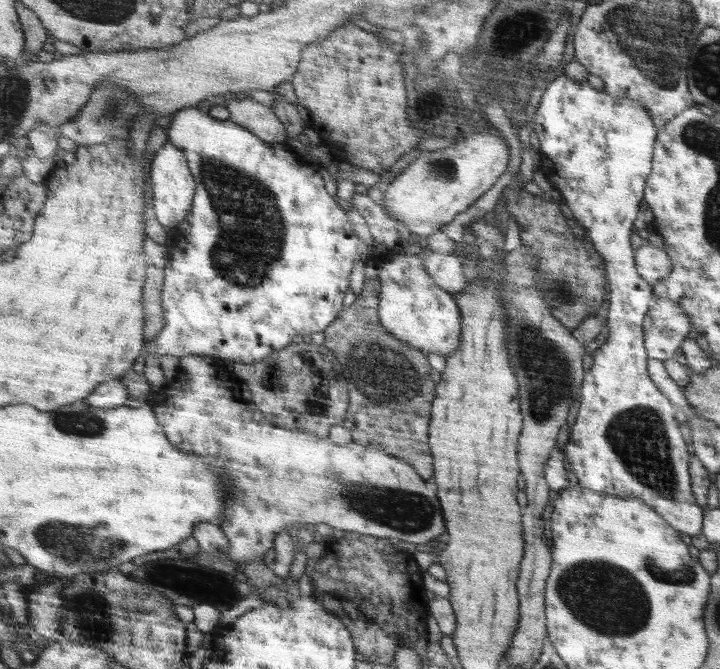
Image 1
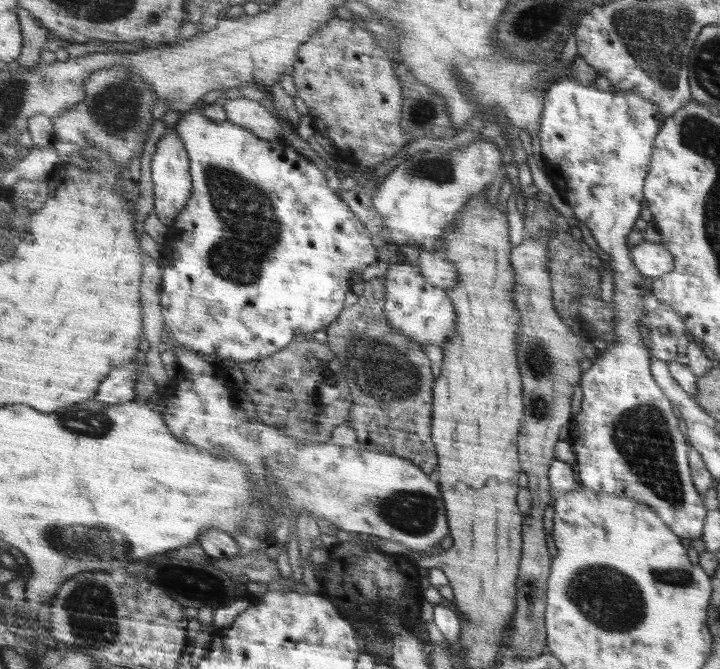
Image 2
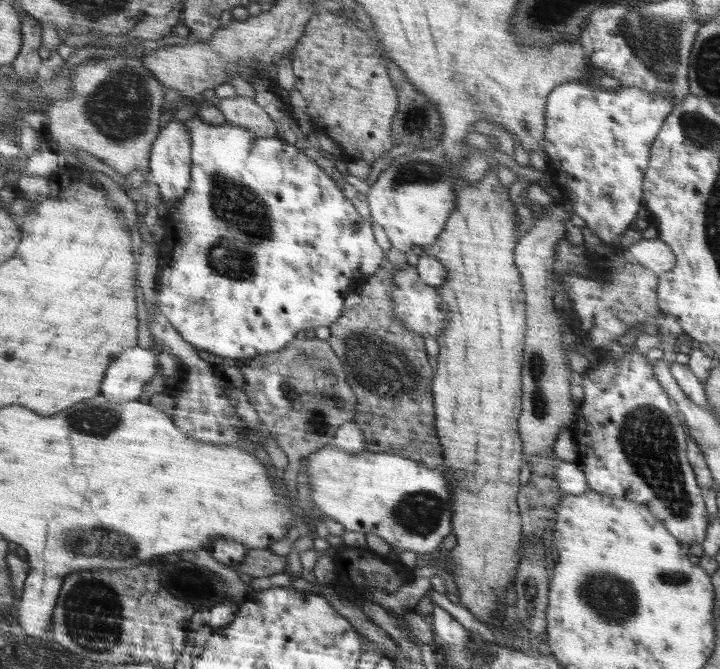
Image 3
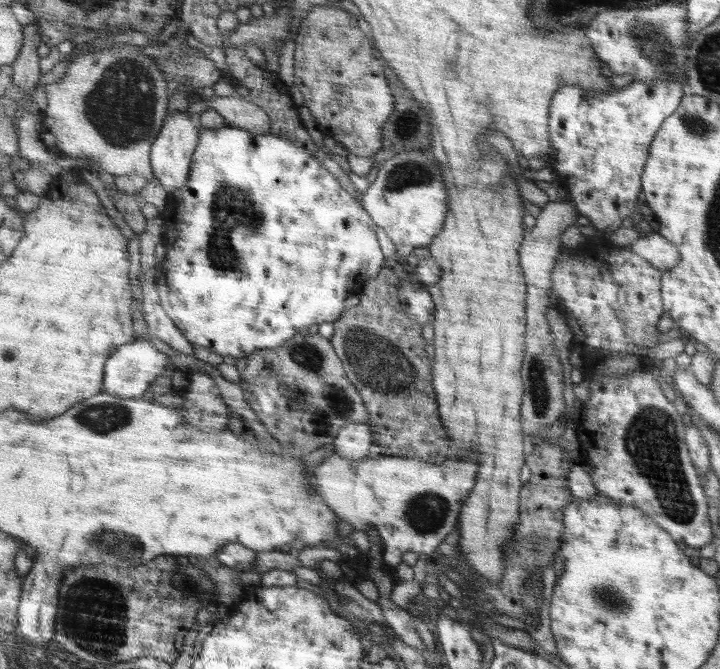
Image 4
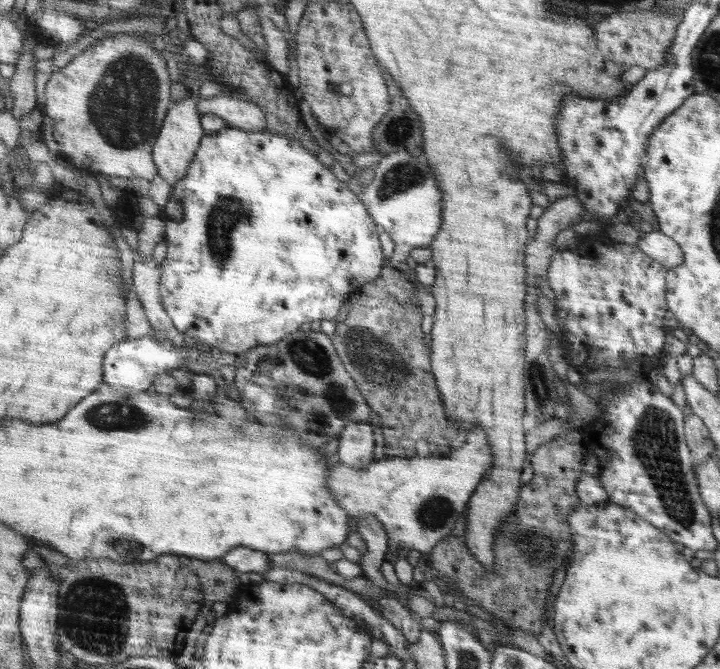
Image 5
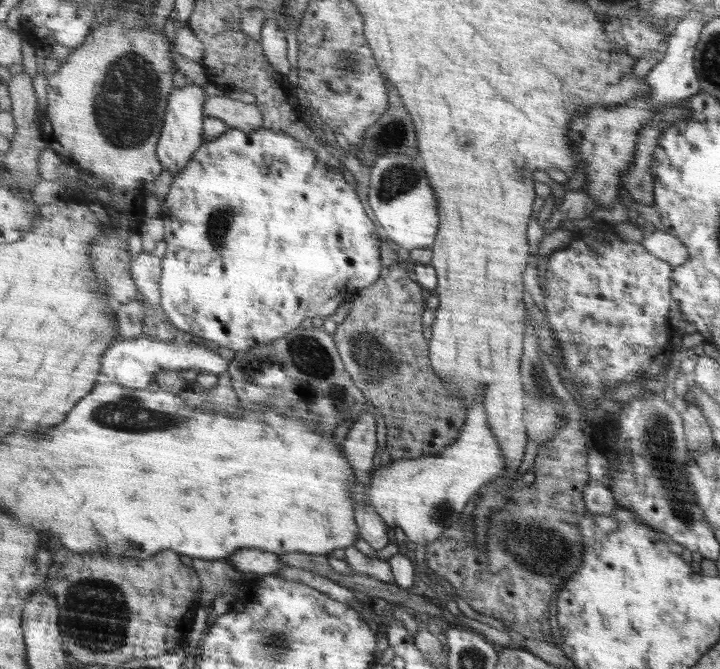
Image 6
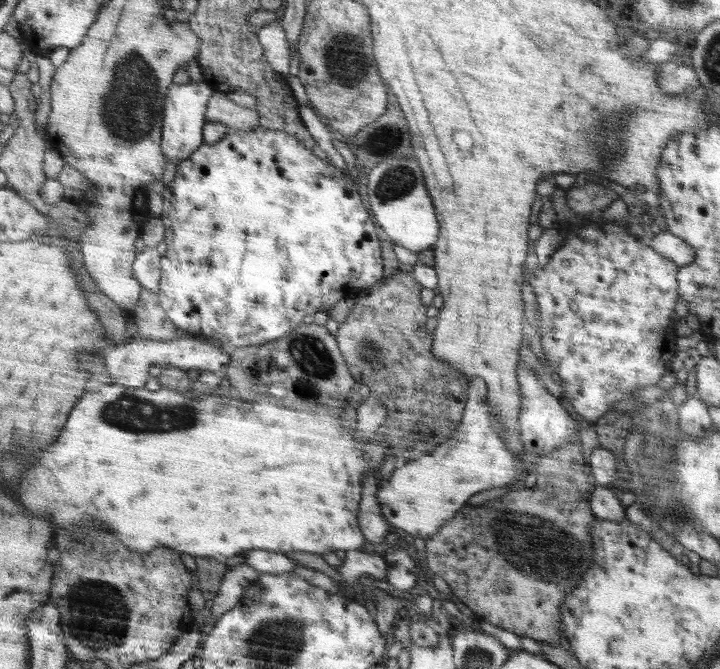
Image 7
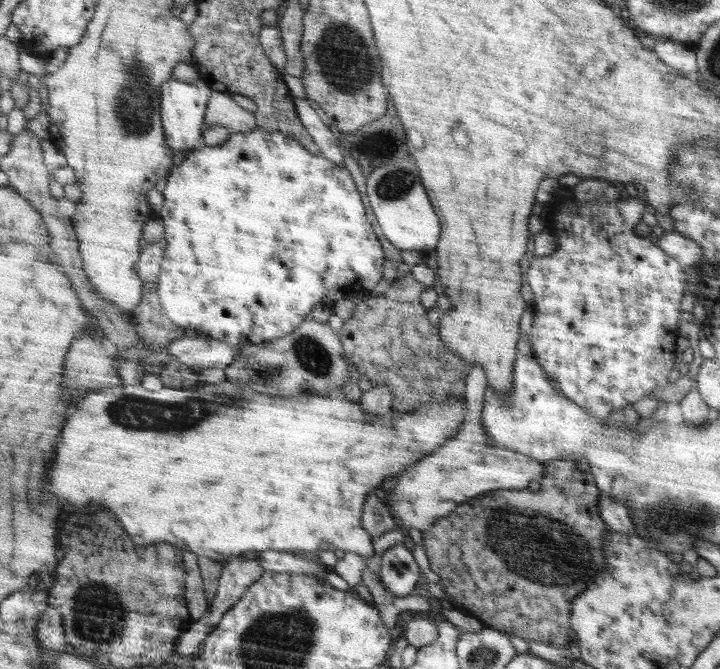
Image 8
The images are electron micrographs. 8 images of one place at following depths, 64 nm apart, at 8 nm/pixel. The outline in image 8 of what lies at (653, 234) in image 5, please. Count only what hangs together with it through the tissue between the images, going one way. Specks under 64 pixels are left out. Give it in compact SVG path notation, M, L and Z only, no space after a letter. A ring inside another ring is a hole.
M679 232L664 233L655 239L664 251L684 266L692 267L703 258L703 247L695 239L688 238Z

